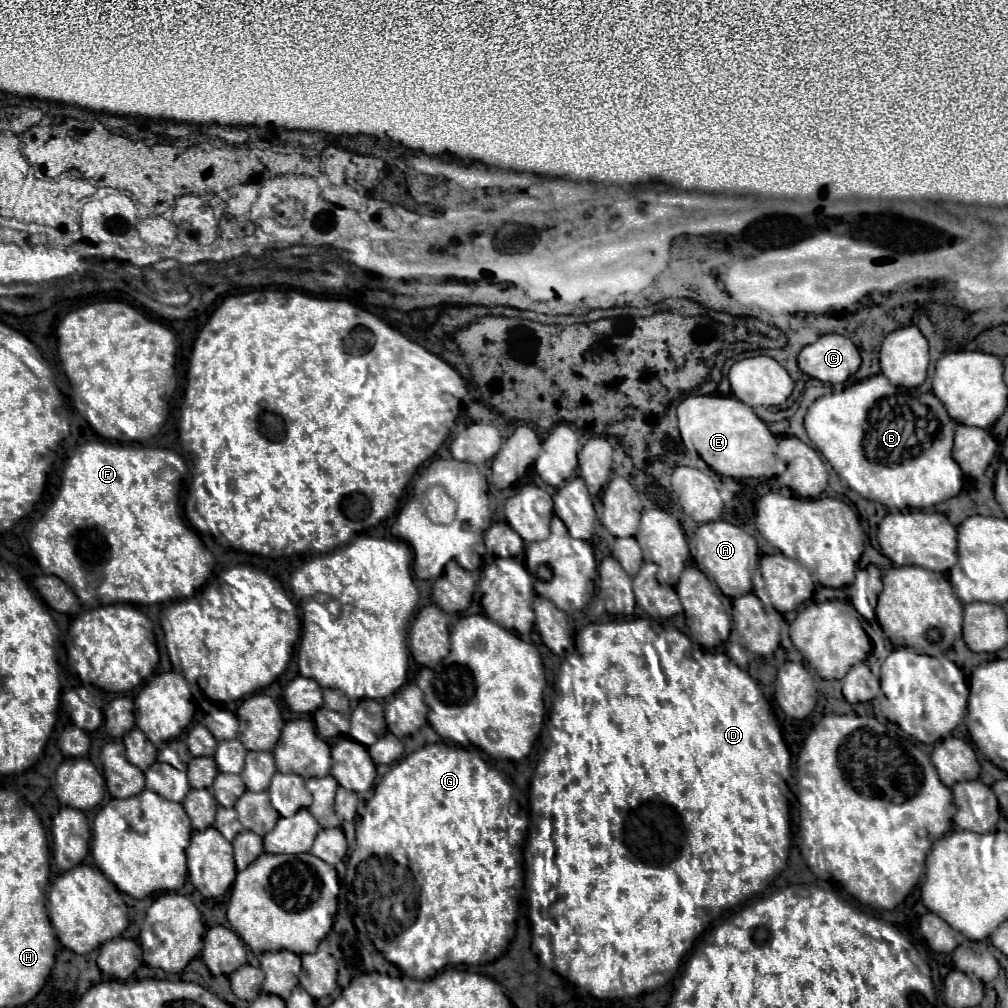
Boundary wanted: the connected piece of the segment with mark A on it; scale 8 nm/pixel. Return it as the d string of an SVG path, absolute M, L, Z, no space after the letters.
M724 520L718 522L708 522L697 528L693 537L688 540L689 549L693 562L710 580L718 584L722 594L728 598L738 598L748 592L752 592L752 580L750 580L750 558L746 550L746 540L748 534Z

